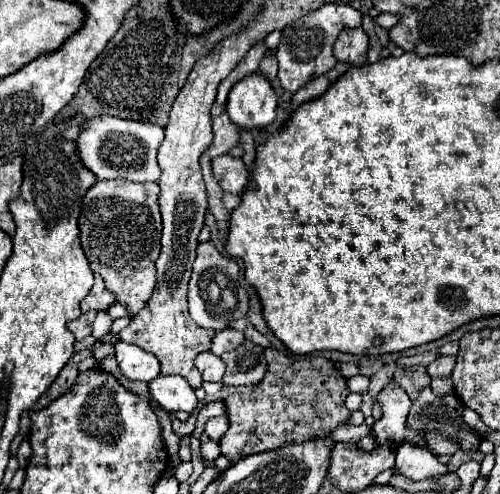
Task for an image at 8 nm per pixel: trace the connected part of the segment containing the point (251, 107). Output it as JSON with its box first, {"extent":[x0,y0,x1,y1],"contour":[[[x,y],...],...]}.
{"extent":[227,72,277,128],"contour":[[[261,72],[245,76],[227,98],[227,114],[241,128],[267,128],[275,120],[275,108],[277,96]]]}

